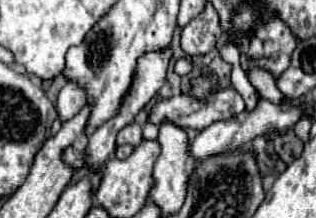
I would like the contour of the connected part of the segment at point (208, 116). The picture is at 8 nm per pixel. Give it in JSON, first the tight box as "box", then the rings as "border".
{"box":[147,89,245,129],"border":[[[221,89],[209,97],[207,103],[197,103],[195,99],[189,99],[189,95],[169,97],[155,103],[149,111],[147,121],[153,125],[173,123],[181,129],[205,129],[215,121],[229,119],[237,113],[245,111],[245,101],[235,89]]]}

